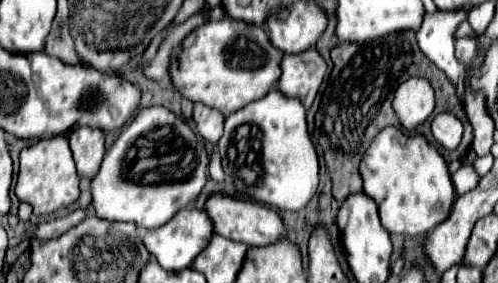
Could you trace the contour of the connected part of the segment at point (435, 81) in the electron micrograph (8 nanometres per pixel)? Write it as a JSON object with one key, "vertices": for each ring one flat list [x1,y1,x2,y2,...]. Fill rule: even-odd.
{"vertices":[[402,30,364,44,338,44,332,48,330,56,334,66,320,100,320,108,316,112,314,138,324,150,324,160,332,178,332,196,338,202,344,202,344,198,362,190,358,172,360,158,368,142,372,142,372,138,382,128,396,122,392,100,396,88,402,82,412,76,426,78,436,94,436,108,432,116,450,112,458,118,464,118,464,108,456,94,456,86,422,54,414,30]]}

